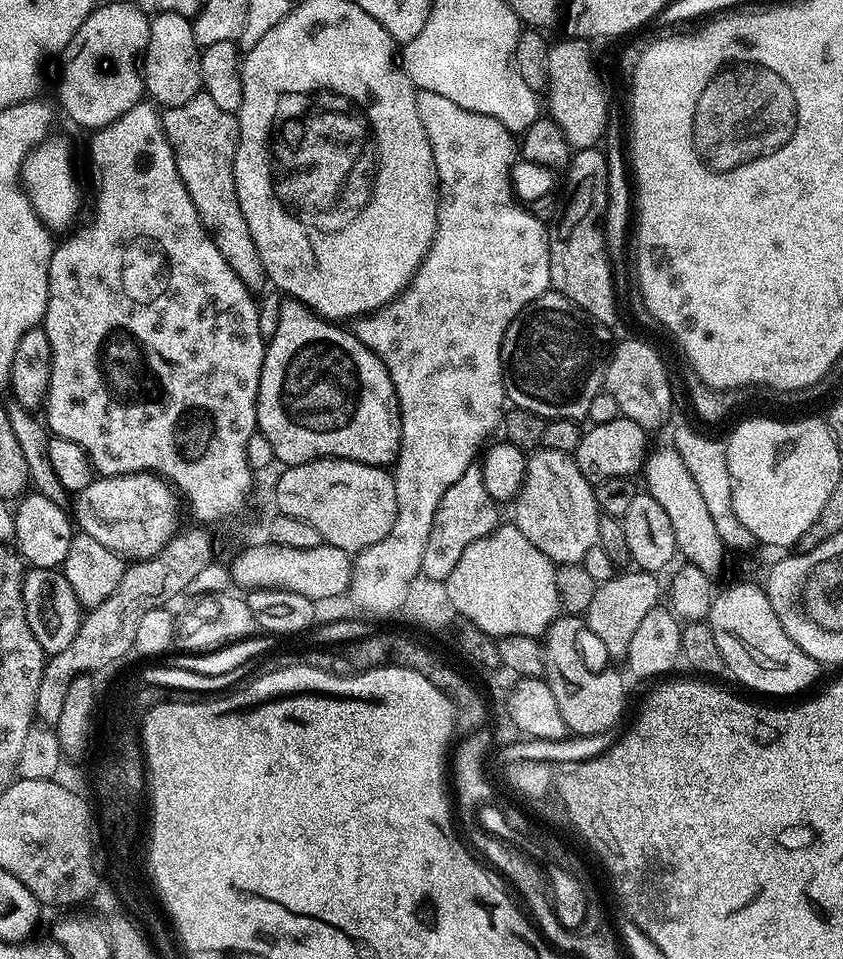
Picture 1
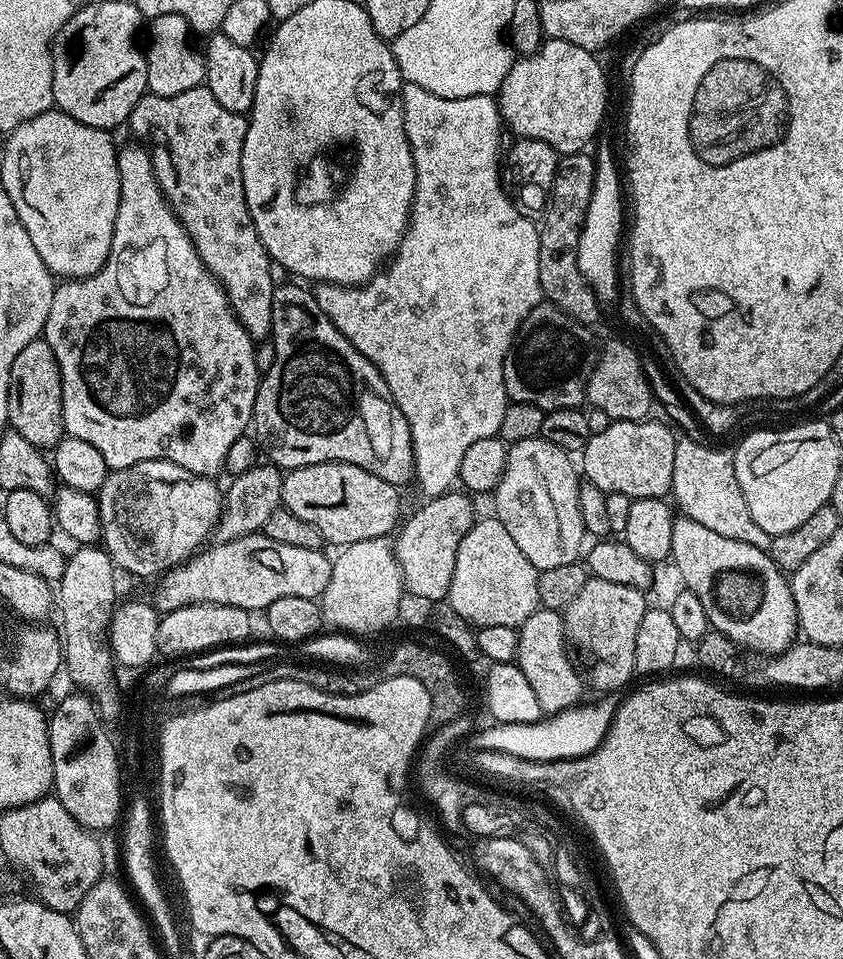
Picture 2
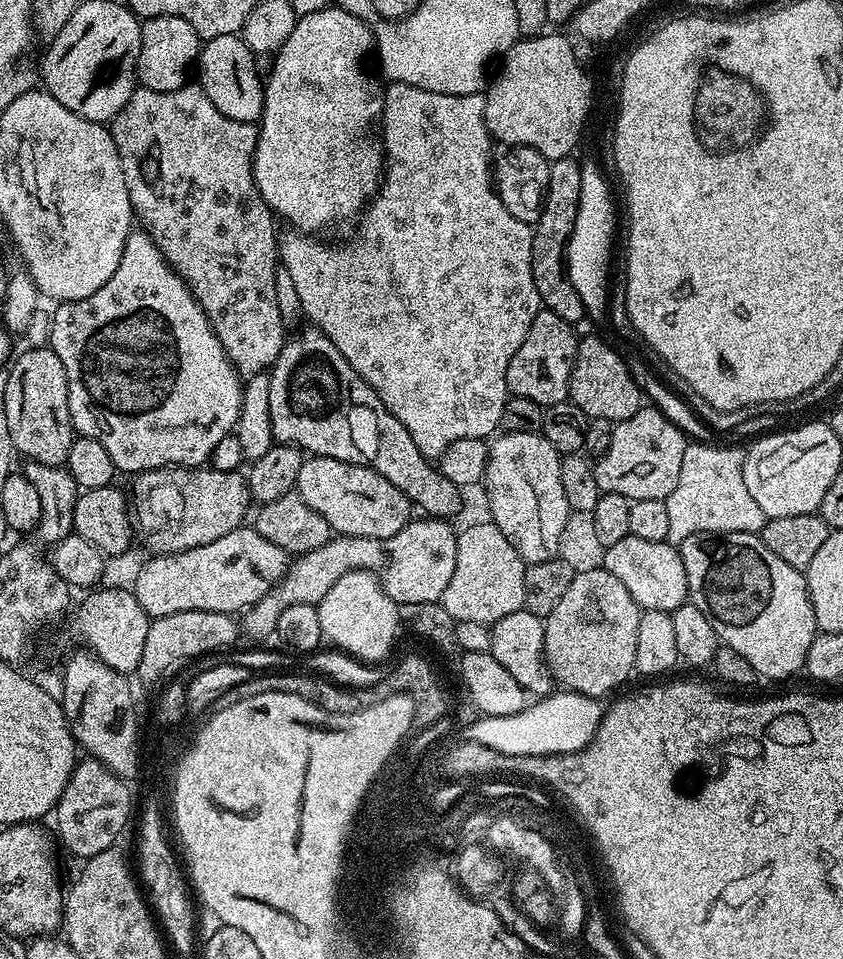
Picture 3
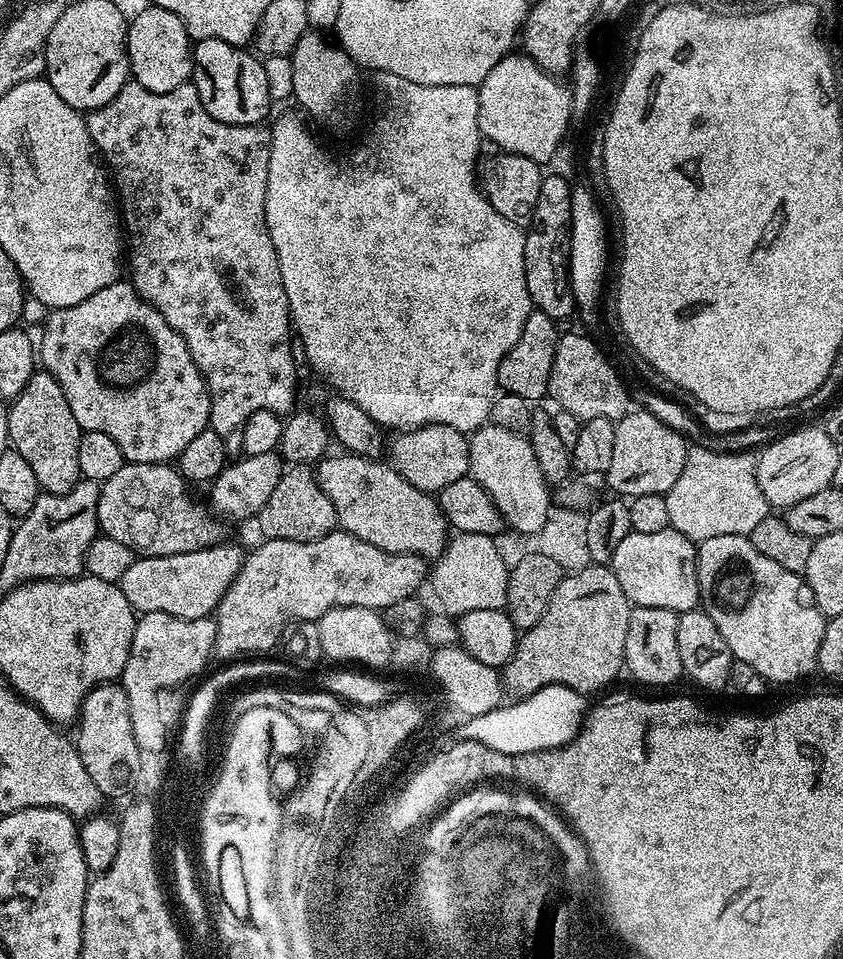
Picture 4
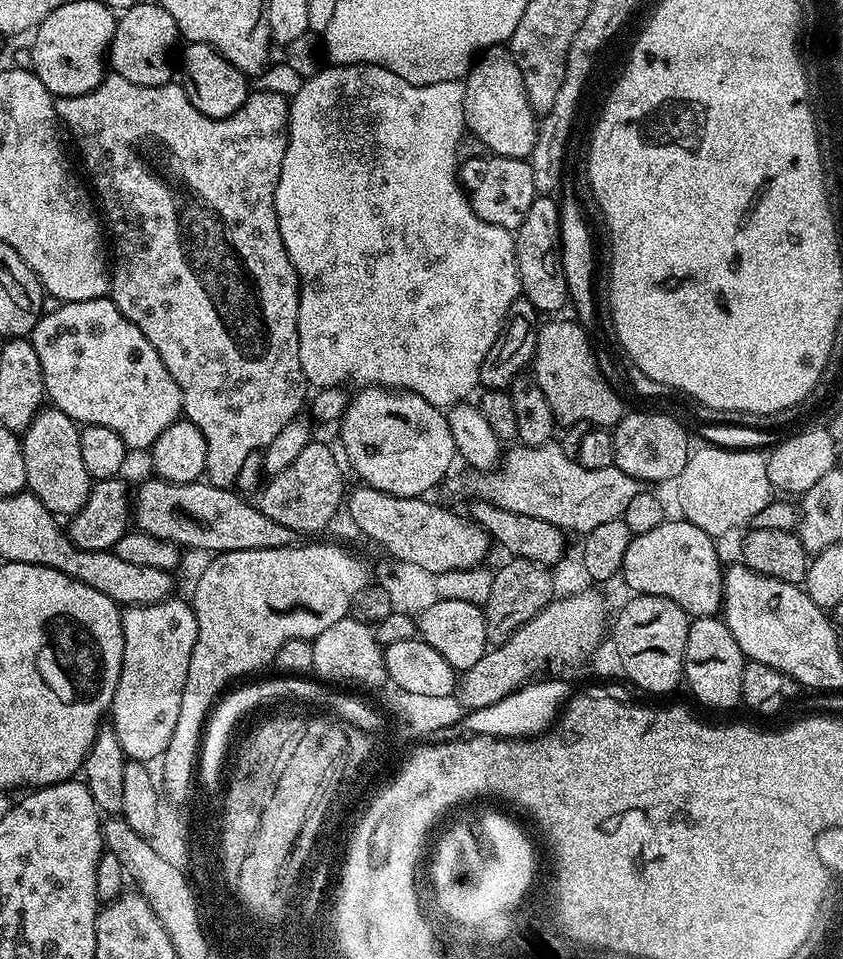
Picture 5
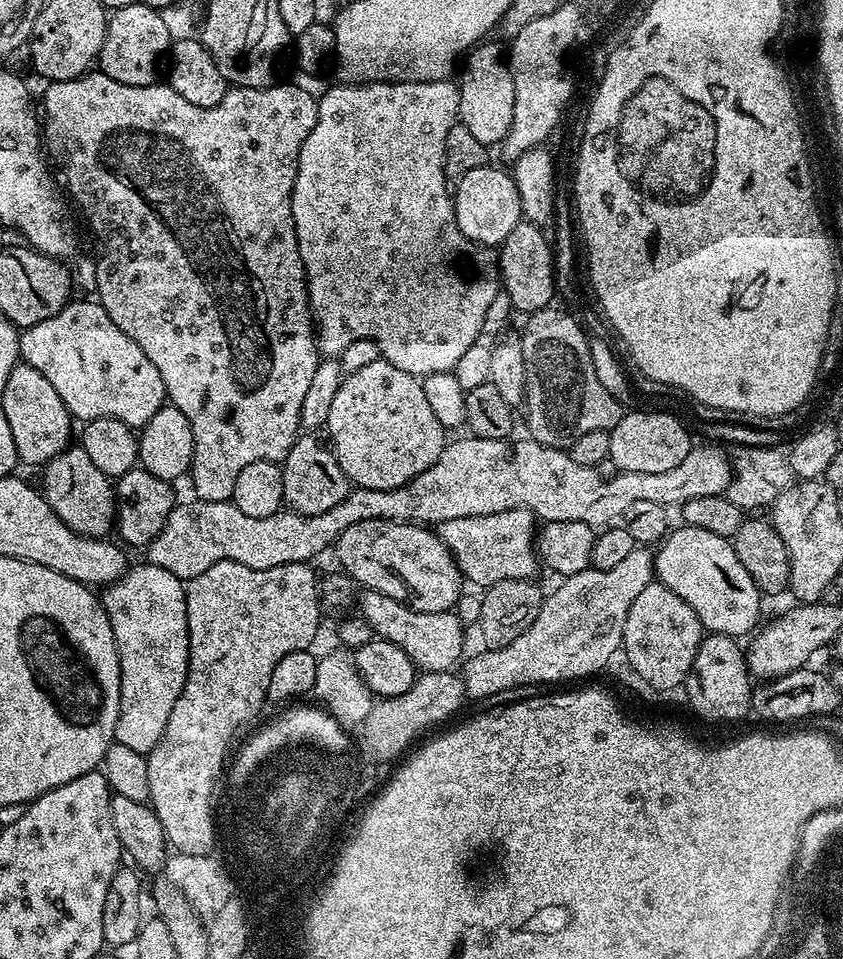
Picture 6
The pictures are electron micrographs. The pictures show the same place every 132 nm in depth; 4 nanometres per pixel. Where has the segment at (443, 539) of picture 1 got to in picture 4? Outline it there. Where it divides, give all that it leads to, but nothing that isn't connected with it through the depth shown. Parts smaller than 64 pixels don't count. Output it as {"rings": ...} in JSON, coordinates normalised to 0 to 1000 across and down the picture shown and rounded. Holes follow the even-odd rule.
{"rings":[[[400,553],[390,559],[377,561],[372,565],[344,565],[343,563],[314,562],[298,577],[289,581],[289,589],[278,607],[263,619],[254,639],[256,649],[255,687],[261,690],[284,689],[286,686],[304,686],[318,682],[332,670],[332,662],[344,651],[352,649],[375,649],[386,642],[393,634],[425,632],[453,636],[467,632],[467,628],[492,623],[498,608],[504,608],[510,592],[497,580],[463,578],[429,565],[429,561],[414,555]]]}

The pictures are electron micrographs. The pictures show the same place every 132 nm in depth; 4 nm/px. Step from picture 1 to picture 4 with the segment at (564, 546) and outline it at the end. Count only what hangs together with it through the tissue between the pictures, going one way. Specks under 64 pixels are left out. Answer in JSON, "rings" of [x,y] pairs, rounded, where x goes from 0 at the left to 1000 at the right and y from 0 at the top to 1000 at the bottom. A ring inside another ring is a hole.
{"rings":[[[582,440],[566,446],[555,455],[558,482],[555,491],[560,499],[573,507],[581,515],[586,528],[597,538],[599,547],[606,554],[631,558],[643,553],[656,533],[655,517],[650,501],[633,478],[625,454],[605,448]]]}

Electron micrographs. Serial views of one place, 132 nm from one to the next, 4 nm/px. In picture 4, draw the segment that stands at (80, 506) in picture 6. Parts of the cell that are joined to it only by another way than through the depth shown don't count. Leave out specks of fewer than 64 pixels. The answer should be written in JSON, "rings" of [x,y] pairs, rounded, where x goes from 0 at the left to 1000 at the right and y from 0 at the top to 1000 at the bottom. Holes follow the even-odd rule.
{"rings":[[[44,386],[36,394],[31,407],[13,418],[9,426],[9,457],[13,466],[40,490],[49,510],[59,515],[79,515],[95,499],[93,486],[93,461],[97,447],[83,429],[83,419],[74,411],[74,403],[58,388]]]}

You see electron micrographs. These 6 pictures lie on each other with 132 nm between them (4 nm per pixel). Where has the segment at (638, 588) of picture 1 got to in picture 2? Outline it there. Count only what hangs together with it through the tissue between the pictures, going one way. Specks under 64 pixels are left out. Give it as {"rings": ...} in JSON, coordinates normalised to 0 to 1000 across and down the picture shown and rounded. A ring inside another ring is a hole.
{"rings":[[[700,603],[695,607],[695,611],[690,611],[686,624],[681,624],[681,628],[676,628],[673,634],[668,635],[667,641],[673,666],[682,675],[684,672],[686,675],[702,680],[702,709],[700,705],[700,713],[701,716],[703,713],[712,721],[709,722],[712,724],[744,718],[746,716],[744,713],[749,711],[750,705],[756,704],[754,691],[752,690],[752,669],[757,669],[757,649],[762,649],[765,638],[771,633],[770,627],[764,627],[764,620],[765,618],[757,613],[749,613],[733,607],[719,607],[718,605]]]}

